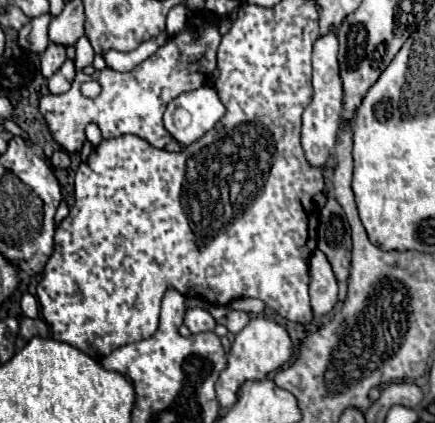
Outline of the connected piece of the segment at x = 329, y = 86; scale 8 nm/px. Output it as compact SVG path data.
M331 31L329 35L319 37L313 45L313 101L302 115L301 144L311 167L323 169L335 149L337 131L341 127L341 111L343 111L341 101L343 101L343 89L337 63L337 37L335 31Z

